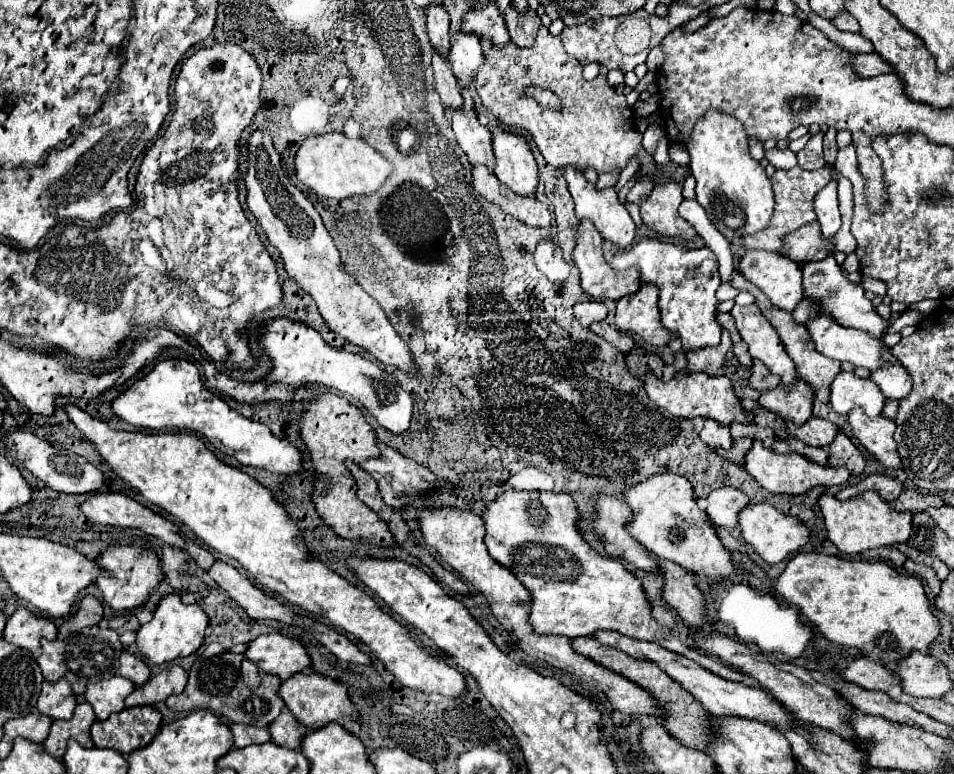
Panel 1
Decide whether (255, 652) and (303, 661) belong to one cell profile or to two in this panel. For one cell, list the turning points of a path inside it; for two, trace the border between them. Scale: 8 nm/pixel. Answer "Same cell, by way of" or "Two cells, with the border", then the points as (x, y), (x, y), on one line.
Same cell, by way of (265, 654), (280, 648)

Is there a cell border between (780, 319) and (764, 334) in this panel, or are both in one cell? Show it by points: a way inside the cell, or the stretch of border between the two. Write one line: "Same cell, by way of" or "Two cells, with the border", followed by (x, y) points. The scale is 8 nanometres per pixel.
Two cells, with the border (755, 303), (756, 306), (760, 307), (762, 314), (770, 321), (770, 324), (776, 329), (776, 332), (778, 332), (788, 356), (794, 361), (797, 377)

